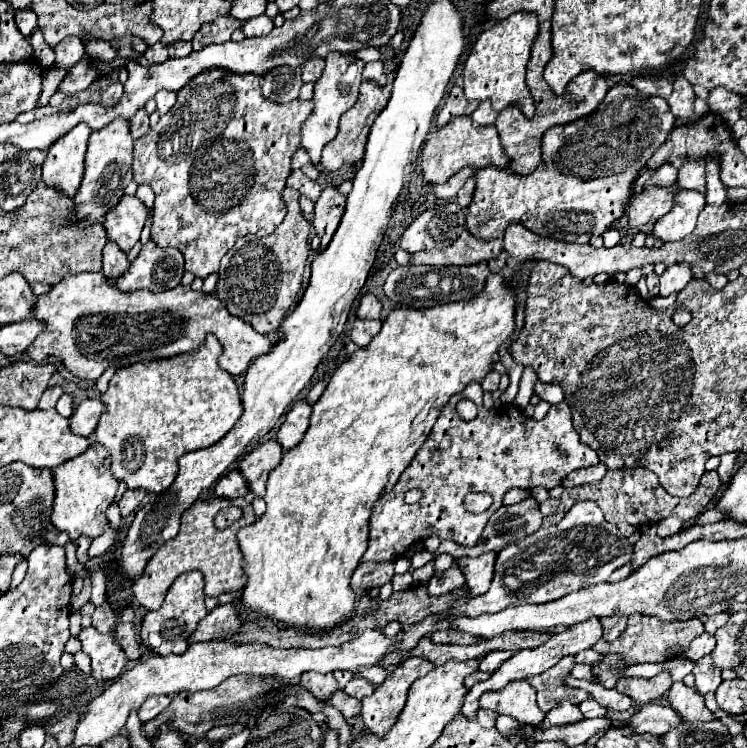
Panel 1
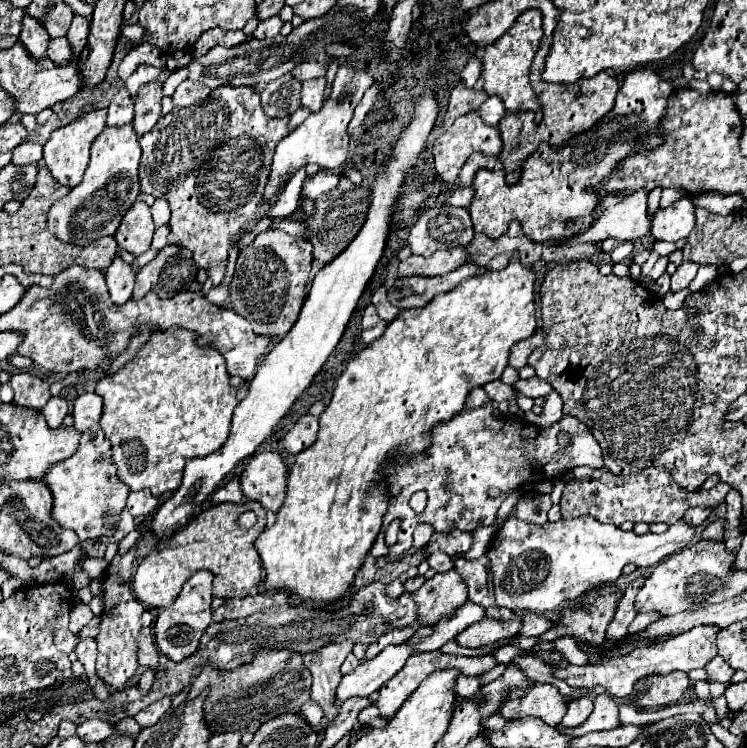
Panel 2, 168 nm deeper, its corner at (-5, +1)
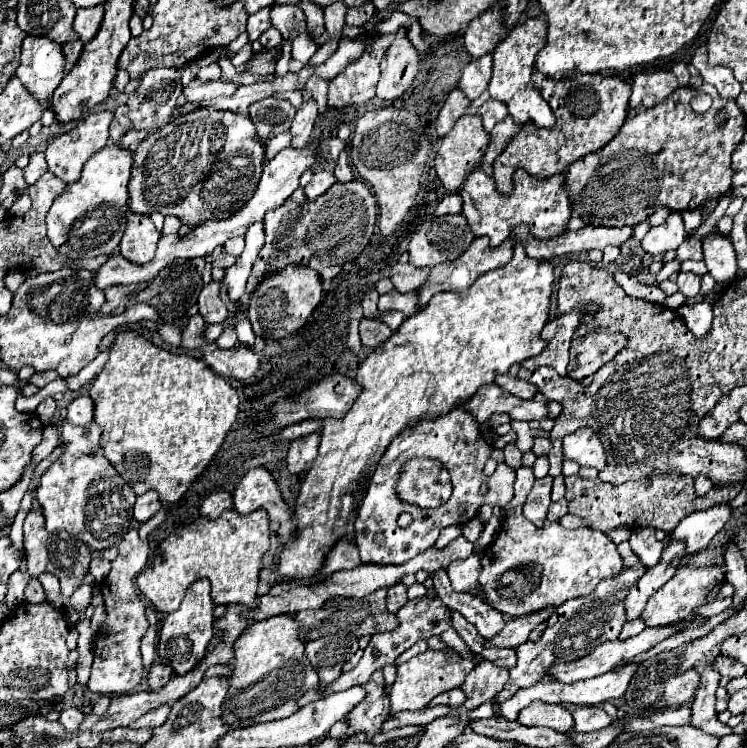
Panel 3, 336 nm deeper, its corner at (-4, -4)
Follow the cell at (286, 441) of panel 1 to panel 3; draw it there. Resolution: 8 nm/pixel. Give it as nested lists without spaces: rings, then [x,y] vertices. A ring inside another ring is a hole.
[[[312,433],[292,441],[286,457],[286,467],[292,475],[300,475],[318,457],[318,443],[320,443],[320,433]]]

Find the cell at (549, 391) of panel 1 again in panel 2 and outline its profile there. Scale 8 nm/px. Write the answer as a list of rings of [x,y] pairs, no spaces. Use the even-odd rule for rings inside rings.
[[[533,376],[533,378],[529,378],[529,380],[517,380],[517,382],[513,384],[513,388],[519,390],[523,396],[529,396],[529,398],[537,398],[537,396],[543,396],[543,398],[545,398],[545,396],[553,390],[549,382],[537,378],[537,376]]]

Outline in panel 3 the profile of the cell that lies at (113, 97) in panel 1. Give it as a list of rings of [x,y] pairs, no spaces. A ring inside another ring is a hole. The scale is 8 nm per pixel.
[[[122,105],[114,113],[114,119],[112,119],[112,125],[110,125],[110,139],[118,141],[130,127],[132,127],[132,123],[128,119],[128,107]]]

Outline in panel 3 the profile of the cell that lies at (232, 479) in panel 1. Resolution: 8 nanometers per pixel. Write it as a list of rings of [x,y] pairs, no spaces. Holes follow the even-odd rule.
[[[220,491],[220,493],[212,493],[204,499],[204,503],[200,505],[200,513],[208,519],[216,519],[216,517],[220,517],[220,513],[224,509],[230,509],[230,507],[232,507],[232,495],[226,491]]]

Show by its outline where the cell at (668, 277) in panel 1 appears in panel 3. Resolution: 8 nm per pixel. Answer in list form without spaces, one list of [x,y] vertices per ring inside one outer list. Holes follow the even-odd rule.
[[[680,273],[678,275],[678,287],[684,293],[684,297],[694,297],[700,293],[700,281],[702,277],[694,275],[694,273]]]

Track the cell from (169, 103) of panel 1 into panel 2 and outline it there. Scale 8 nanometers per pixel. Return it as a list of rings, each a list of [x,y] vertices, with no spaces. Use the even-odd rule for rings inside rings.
[[[183,80],[175,94],[171,96],[173,98],[173,106],[175,108],[181,108],[181,106],[191,106],[191,104],[197,104],[201,102],[207,94],[211,92],[211,88],[205,88],[203,84],[193,84],[191,80]]]

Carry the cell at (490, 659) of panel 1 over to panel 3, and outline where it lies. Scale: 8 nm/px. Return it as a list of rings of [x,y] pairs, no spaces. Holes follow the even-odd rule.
[[[426,649],[422,655],[412,657],[406,663],[400,663],[398,675],[394,685],[390,687],[390,703],[392,703],[392,713],[410,709],[424,709],[436,695],[456,689],[462,685],[464,677],[470,673],[470,669],[474,669],[474,661],[466,661],[454,650],[450,649],[444,653],[443,651],[434,651],[434,649]]]

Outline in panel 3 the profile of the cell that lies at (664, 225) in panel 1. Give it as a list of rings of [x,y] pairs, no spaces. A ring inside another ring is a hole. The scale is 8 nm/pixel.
[[[670,213],[670,217],[666,219],[664,225],[652,227],[644,235],[644,239],[640,241],[640,247],[644,249],[644,253],[660,257],[666,251],[678,249],[684,239],[686,239],[686,233],[684,233],[682,213]]]

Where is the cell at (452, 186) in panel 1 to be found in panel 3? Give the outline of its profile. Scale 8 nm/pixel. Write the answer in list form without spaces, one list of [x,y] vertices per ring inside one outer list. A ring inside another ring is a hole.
[[[506,117],[504,121],[500,121],[500,123],[490,131],[490,143],[488,143],[486,157],[482,159],[482,165],[494,163],[494,159],[506,149],[508,141],[512,141],[518,133],[520,133],[520,125],[516,125],[516,123],[512,121],[512,117]]]

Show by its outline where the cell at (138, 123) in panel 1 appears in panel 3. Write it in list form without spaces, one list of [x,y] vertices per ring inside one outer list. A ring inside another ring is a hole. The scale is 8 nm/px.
[[[154,67],[146,71],[136,93],[130,93],[126,103],[134,129],[150,129],[164,121],[176,107],[180,93],[182,83],[178,69]]]

